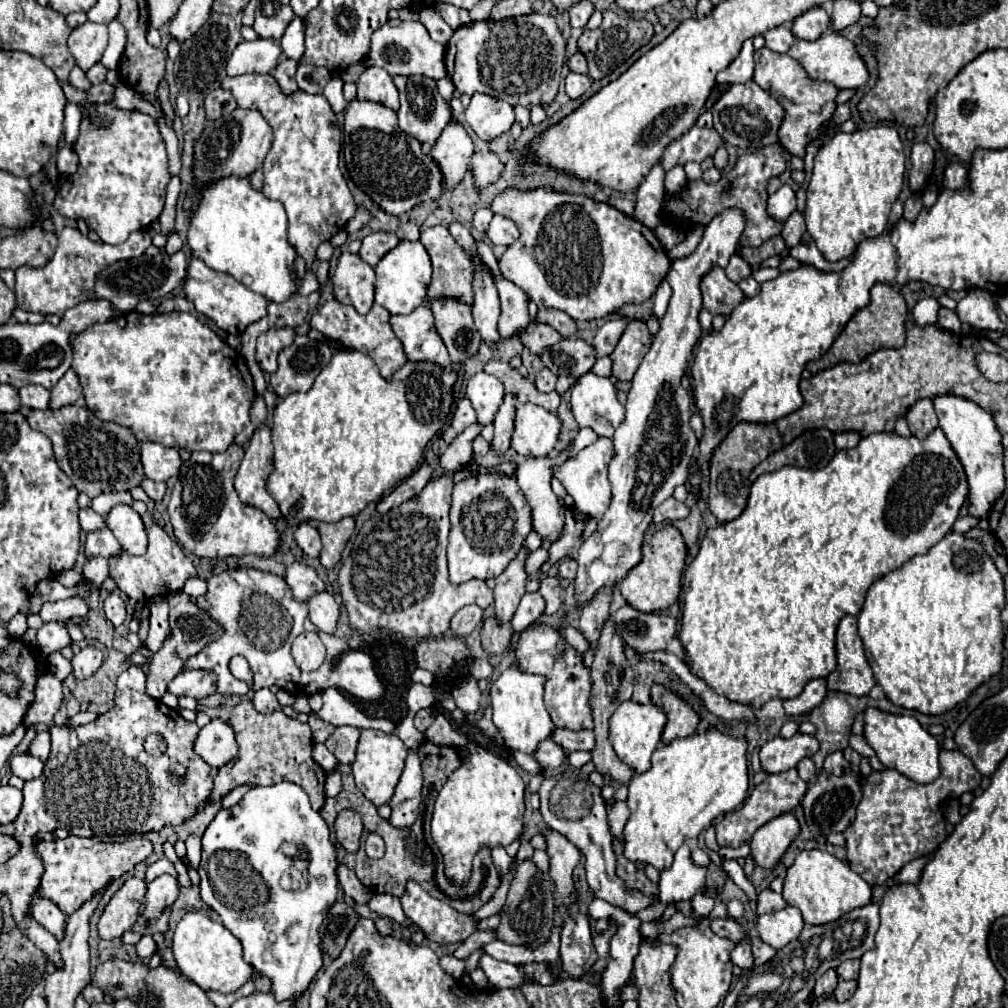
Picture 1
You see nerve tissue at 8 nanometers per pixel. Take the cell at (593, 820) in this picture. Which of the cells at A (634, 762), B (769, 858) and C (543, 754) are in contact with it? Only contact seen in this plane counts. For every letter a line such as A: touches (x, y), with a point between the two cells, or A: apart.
A: apart
B: apart
C: touches (551, 771)

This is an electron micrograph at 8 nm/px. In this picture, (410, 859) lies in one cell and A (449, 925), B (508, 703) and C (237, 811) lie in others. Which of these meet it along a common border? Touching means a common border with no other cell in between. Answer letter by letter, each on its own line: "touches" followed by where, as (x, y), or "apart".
A: touches (421, 887)
B: apart
C: touches (329, 836)

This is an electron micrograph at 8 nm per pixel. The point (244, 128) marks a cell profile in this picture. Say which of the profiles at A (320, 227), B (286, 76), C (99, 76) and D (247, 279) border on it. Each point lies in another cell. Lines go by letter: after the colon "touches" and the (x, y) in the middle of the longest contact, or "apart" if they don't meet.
A: touches (267, 123)
B: apart
C: apart
D: touches (224, 178)

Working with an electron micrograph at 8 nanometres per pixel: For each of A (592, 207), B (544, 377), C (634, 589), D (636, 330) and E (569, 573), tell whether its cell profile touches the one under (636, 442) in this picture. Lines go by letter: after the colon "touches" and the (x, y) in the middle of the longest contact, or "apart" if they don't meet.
A: touches (669, 269)
B: apart
C: touches (636, 563)
D: touches (641, 360)
E: touches (577, 567)

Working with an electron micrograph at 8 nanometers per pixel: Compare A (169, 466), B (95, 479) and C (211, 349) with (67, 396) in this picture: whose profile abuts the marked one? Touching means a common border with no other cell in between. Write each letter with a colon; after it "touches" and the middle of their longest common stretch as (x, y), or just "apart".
A: apart
B: touches (61, 407)
C: touches (78, 379)

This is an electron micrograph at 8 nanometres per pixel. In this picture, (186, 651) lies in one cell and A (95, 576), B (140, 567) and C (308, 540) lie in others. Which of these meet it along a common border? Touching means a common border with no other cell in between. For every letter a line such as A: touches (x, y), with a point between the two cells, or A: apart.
A: apart
B: touches (173, 592)
C: apart

